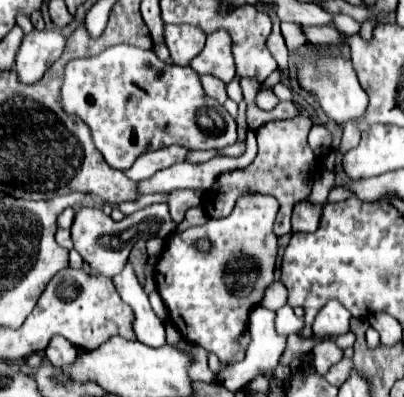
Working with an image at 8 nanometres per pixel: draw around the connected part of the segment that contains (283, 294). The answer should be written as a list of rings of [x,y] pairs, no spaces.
[[[276,280],[268,288],[268,292],[266,292],[264,300],[262,300],[262,306],[270,308],[270,310],[280,310],[284,304],[288,304],[288,290],[280,280]]]

